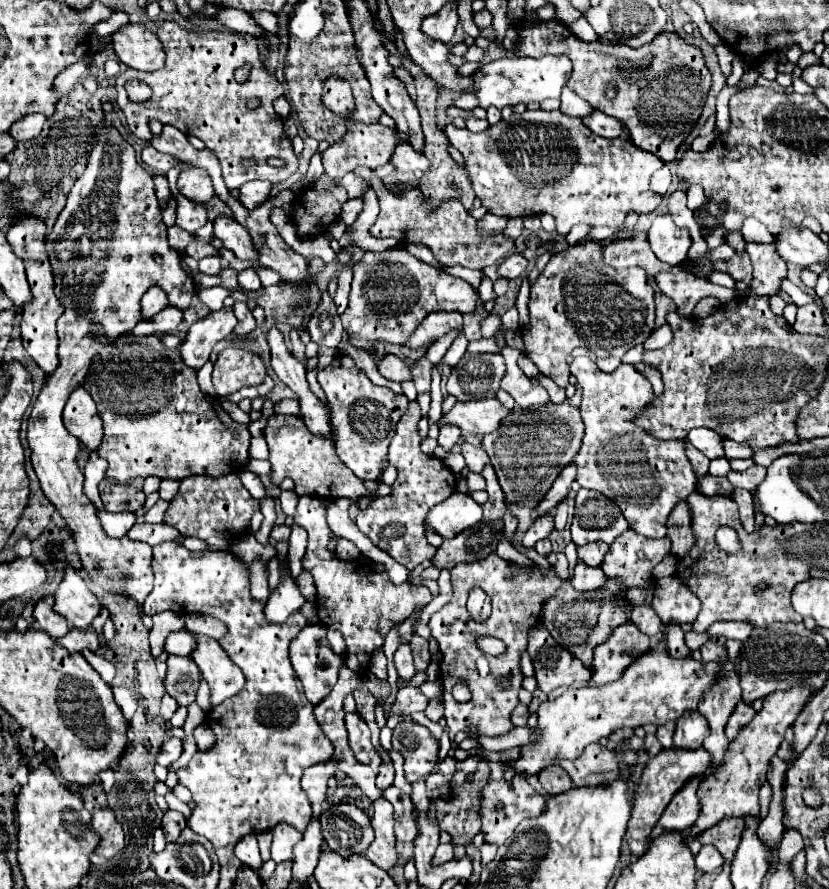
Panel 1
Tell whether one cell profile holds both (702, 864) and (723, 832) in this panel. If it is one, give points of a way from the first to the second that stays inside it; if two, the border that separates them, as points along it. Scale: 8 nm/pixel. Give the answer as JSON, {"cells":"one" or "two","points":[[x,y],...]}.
{"cells":"two","points":[[703,845],[715,845],[719,849],[719,852],[723,855],[723,858],[726,861]]}

